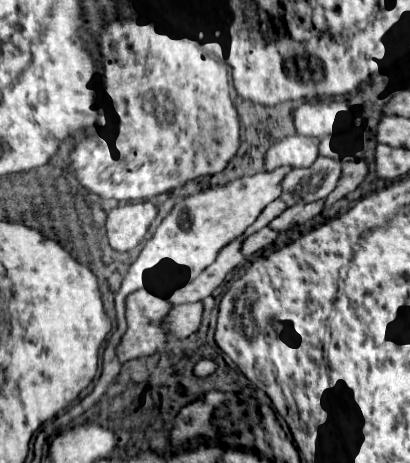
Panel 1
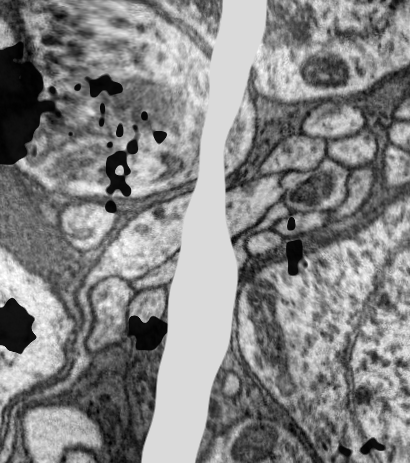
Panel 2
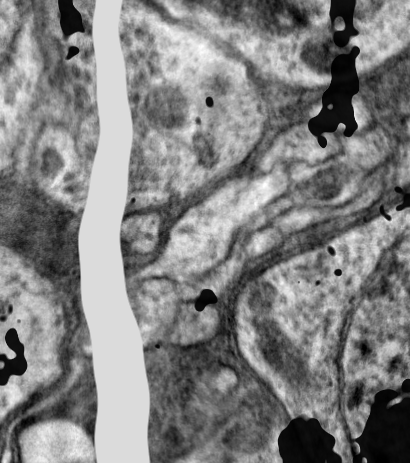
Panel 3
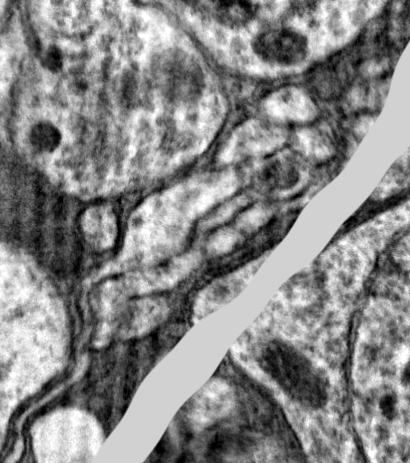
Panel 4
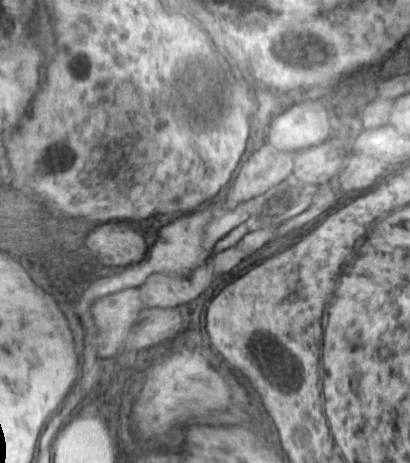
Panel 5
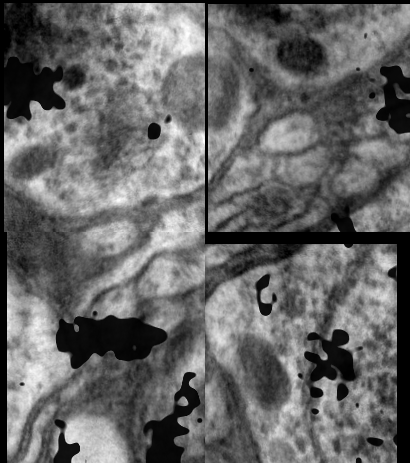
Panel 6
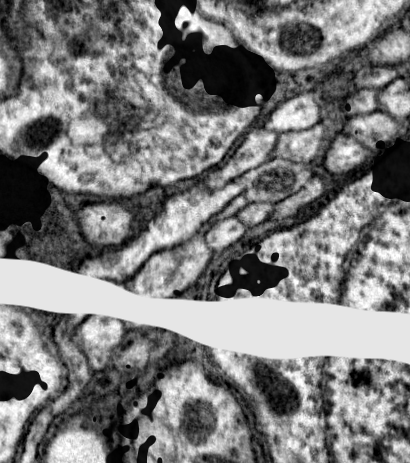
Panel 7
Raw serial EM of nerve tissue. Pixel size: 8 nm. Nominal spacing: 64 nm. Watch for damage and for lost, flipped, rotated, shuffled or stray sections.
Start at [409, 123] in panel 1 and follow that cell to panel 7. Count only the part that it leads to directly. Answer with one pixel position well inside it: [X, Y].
[376, 129]

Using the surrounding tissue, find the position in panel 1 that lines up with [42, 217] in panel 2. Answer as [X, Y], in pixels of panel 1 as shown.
[88, 224]

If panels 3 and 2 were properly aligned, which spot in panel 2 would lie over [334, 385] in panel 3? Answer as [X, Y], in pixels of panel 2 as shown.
[342, 386]

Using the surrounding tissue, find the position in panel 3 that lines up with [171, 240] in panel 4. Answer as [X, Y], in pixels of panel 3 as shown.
[213, 248]

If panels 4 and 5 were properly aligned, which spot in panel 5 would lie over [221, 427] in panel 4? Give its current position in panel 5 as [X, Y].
[185, 408]

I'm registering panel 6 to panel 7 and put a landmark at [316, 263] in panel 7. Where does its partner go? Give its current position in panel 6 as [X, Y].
[303, 298]

